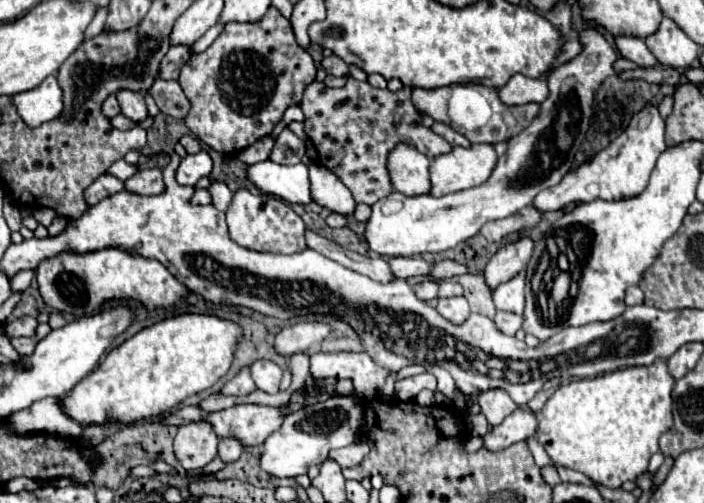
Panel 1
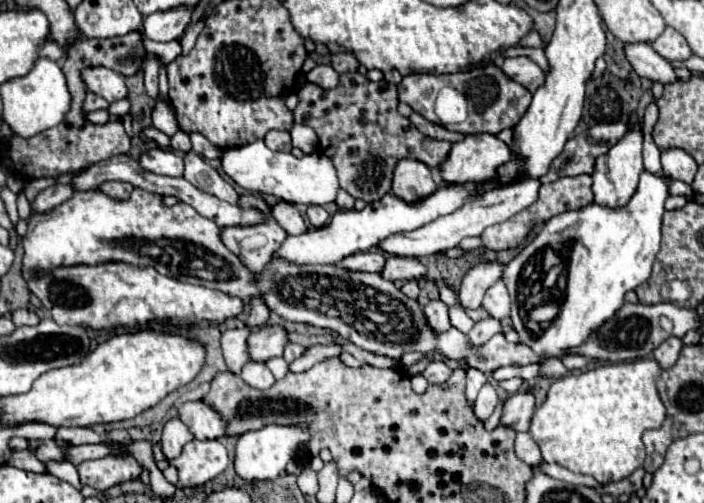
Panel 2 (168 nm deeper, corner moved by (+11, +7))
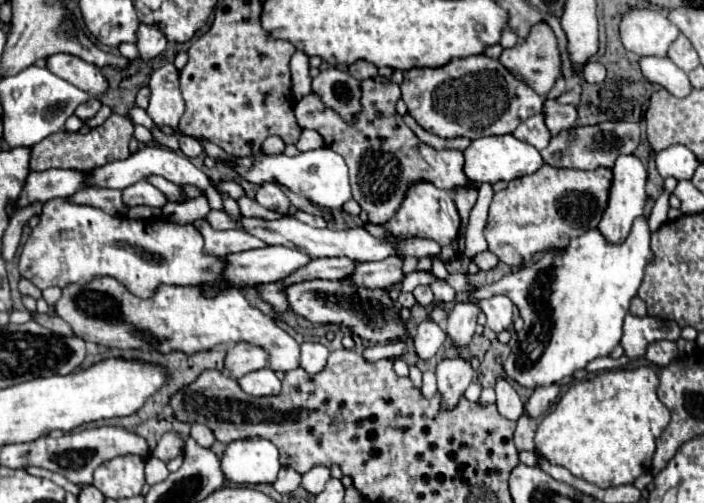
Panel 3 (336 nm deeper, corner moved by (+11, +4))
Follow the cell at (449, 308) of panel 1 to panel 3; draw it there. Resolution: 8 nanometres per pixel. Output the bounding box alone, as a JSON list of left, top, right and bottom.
[413,319,447,359]

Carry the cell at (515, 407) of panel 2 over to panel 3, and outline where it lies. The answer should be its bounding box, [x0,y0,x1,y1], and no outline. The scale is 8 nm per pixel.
[525,385,559,419]

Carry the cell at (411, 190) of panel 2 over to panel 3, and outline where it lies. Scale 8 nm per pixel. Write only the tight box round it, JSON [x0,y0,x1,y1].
[385,181,459,247]

